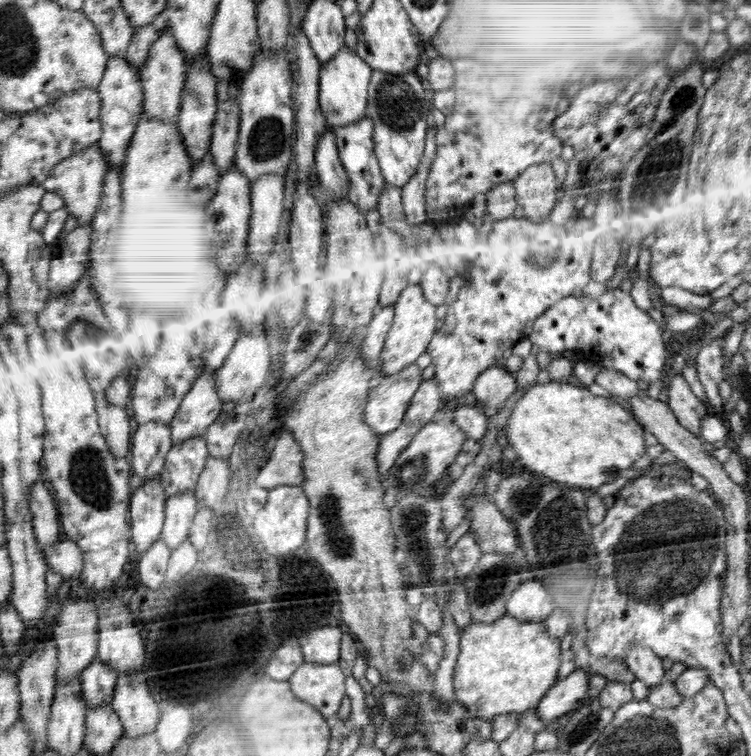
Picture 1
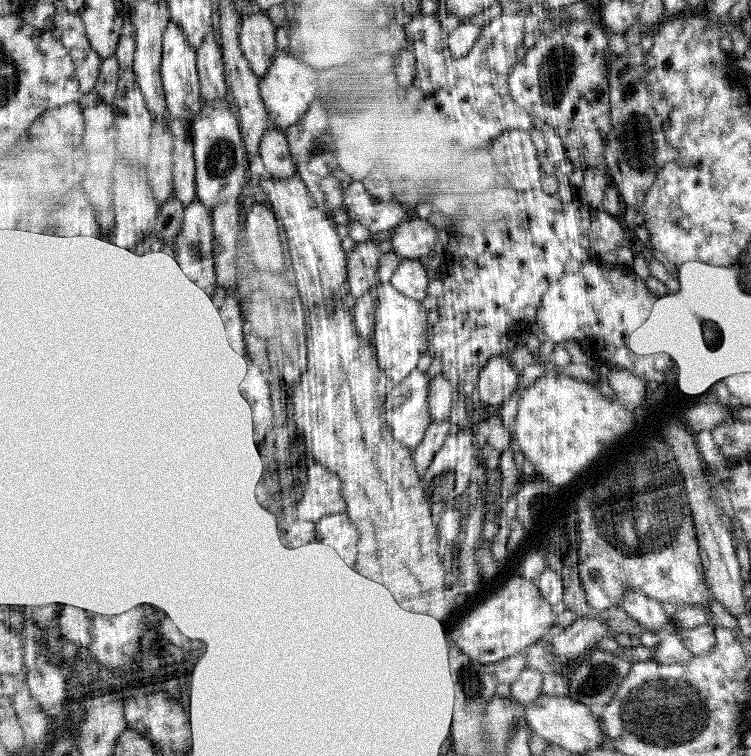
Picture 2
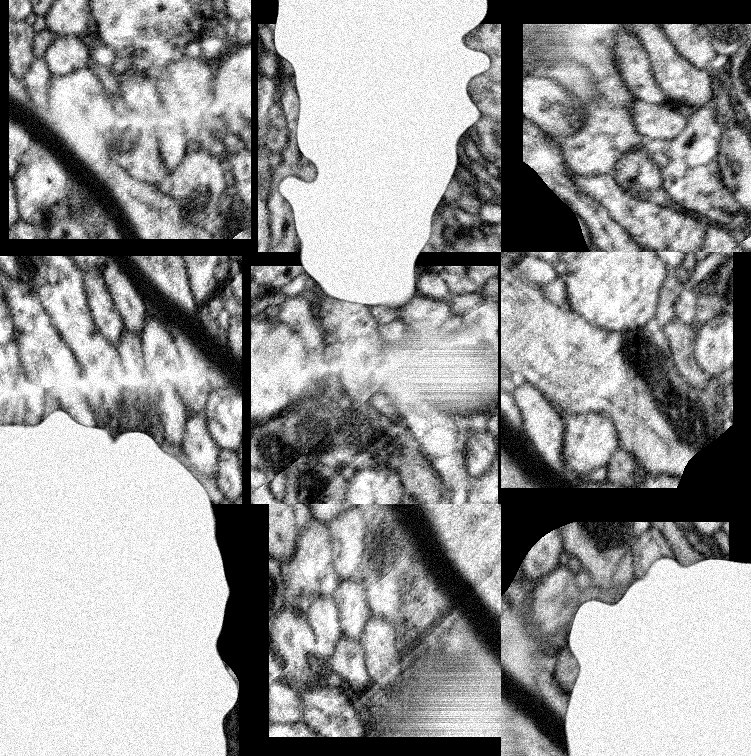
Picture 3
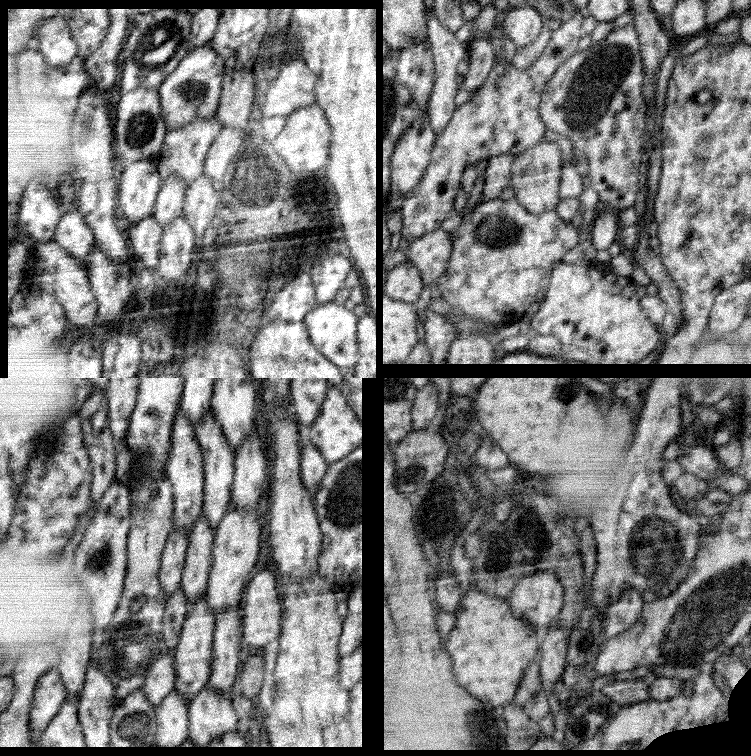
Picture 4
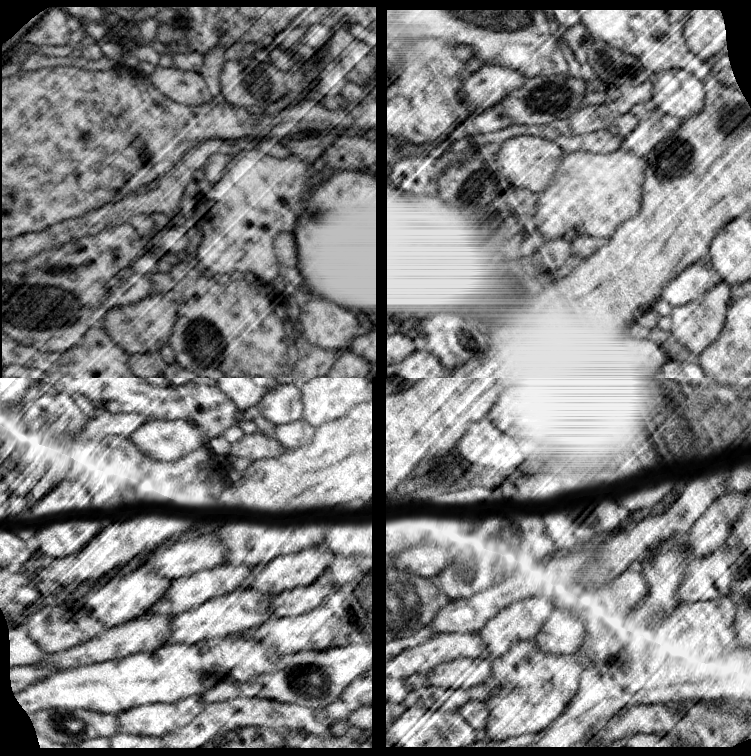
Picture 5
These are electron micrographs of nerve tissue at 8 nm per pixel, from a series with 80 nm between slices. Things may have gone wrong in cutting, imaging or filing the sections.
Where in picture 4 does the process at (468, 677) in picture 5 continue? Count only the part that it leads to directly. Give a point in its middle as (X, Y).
(50, 696)

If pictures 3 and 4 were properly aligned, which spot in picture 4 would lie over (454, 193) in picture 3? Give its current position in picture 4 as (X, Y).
(608, 226)

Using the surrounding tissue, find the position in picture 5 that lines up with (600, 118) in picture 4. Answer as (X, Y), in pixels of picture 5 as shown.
(59, 285)

